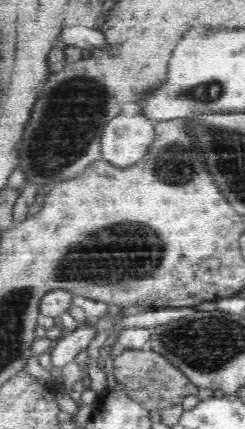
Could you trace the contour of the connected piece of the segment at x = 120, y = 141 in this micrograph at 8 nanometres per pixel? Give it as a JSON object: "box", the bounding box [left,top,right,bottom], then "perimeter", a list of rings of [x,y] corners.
{"box":[100,112,154,168],"perimeter":[[[120,112],[102,129],[100,157],[119,168],[129,168],[148,153],[154,137],[154,122],[142,114]]]}

